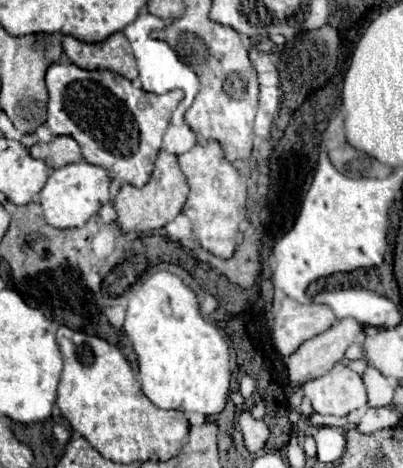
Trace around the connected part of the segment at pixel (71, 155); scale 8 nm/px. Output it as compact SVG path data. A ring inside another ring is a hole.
M58 136L48 144L34 144L30 148L30 156L44 160L50 168L62 168L66 164L82 160L80 146L70 136Z

